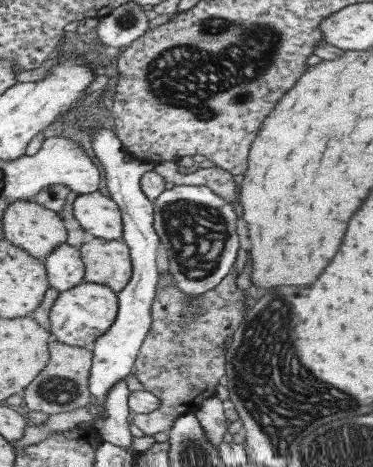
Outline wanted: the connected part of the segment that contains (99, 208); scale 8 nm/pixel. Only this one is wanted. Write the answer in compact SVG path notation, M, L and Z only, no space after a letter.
M103 193L79 195L73 203L73 215L94 238L109 241L124 237L123 215L119 204Z

